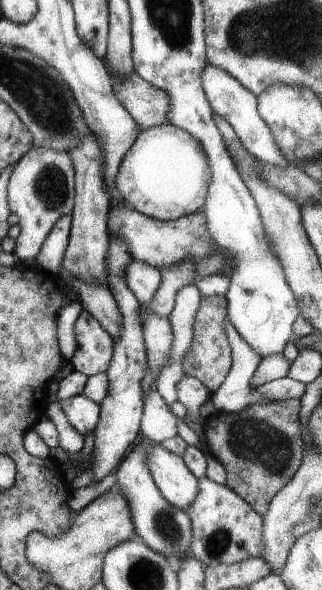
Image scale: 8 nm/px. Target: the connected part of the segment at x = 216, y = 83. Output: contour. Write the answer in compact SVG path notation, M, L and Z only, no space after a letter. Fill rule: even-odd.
M207 62L206 70L202 73L201 85L210 108L233 128L237 139L249 154L257 161L262 161L279 169L291 166L290 162L281 155L267 124L259 117L255 95L240 86L239 82L229 77L229 74L215 66L209 65Z

